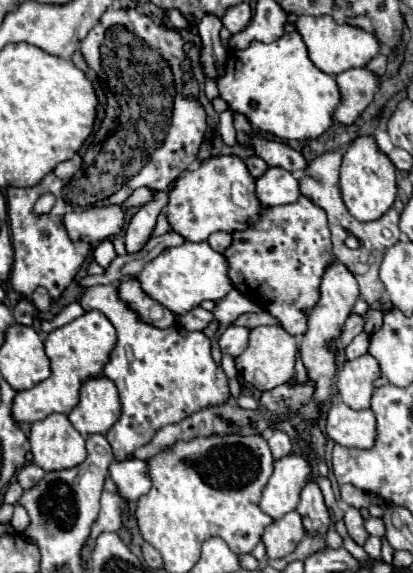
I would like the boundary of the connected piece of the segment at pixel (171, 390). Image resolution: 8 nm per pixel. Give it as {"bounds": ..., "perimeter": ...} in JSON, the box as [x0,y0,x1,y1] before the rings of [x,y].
{"bounds":[81,286,229,462],"perimeter":[[[93,286],[89,288],[81,298],[83,310],[101,310],[109,322],[117,330],[117,344],[111,352],[111,358],[103,370],[103,374],[117,386],[121,402],[123,402],[123,414],[119,422],[107,432],[107,440],[113,448],[115,460],[121,462],[133,452],[155,436],[155,432],[167,424],[177,424],[185,416],[191,416],[193,412],[199,412],[201,408],[211,408],[213,404],[225,404],[229,400],[229,382],[219,364],[211,358],[211,340],[203,332],[185,332],[179,324],[173,324],[171,328],[159,330],[155,326],[149,326],[137,318],[133,310],[127,308],[125,302],[117,296],[117,286]]]}

